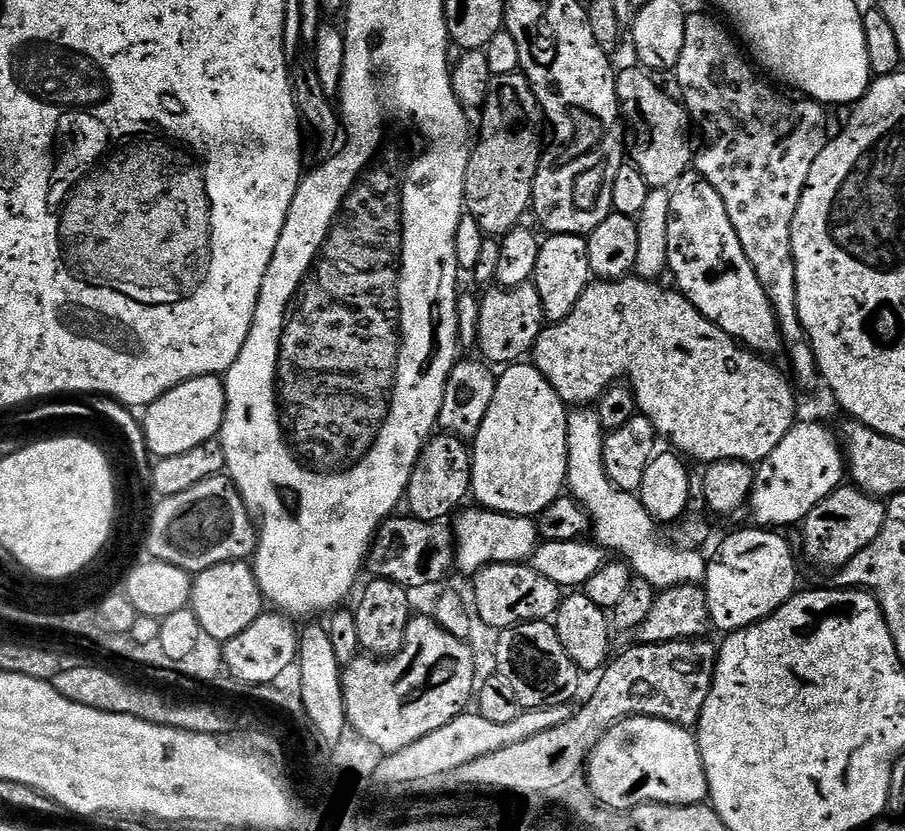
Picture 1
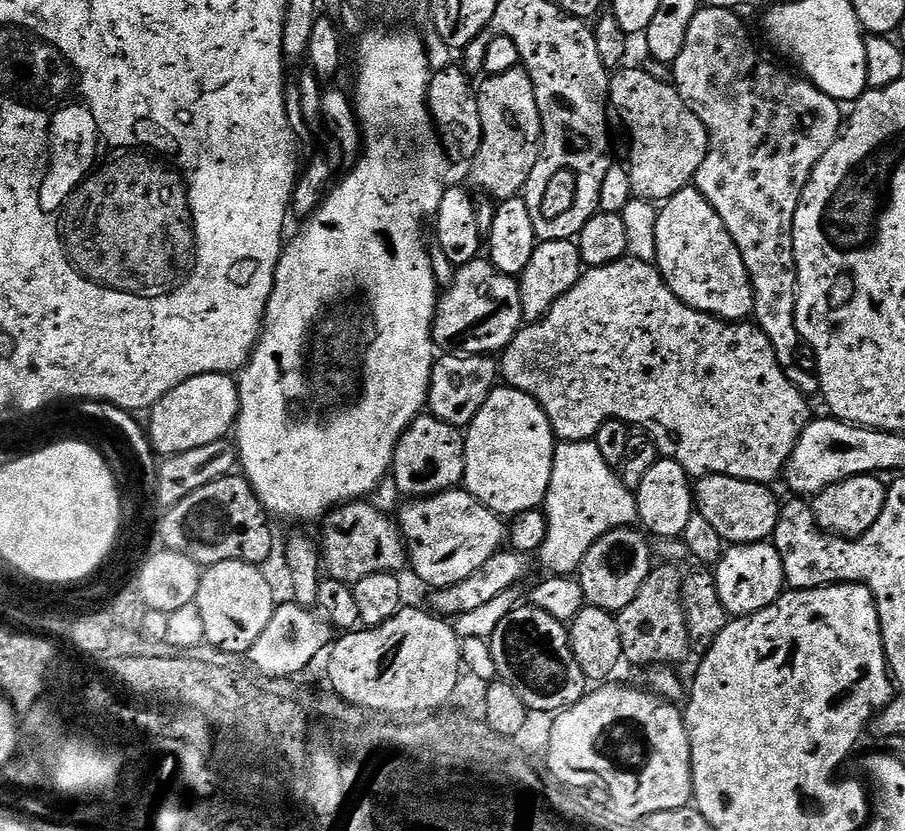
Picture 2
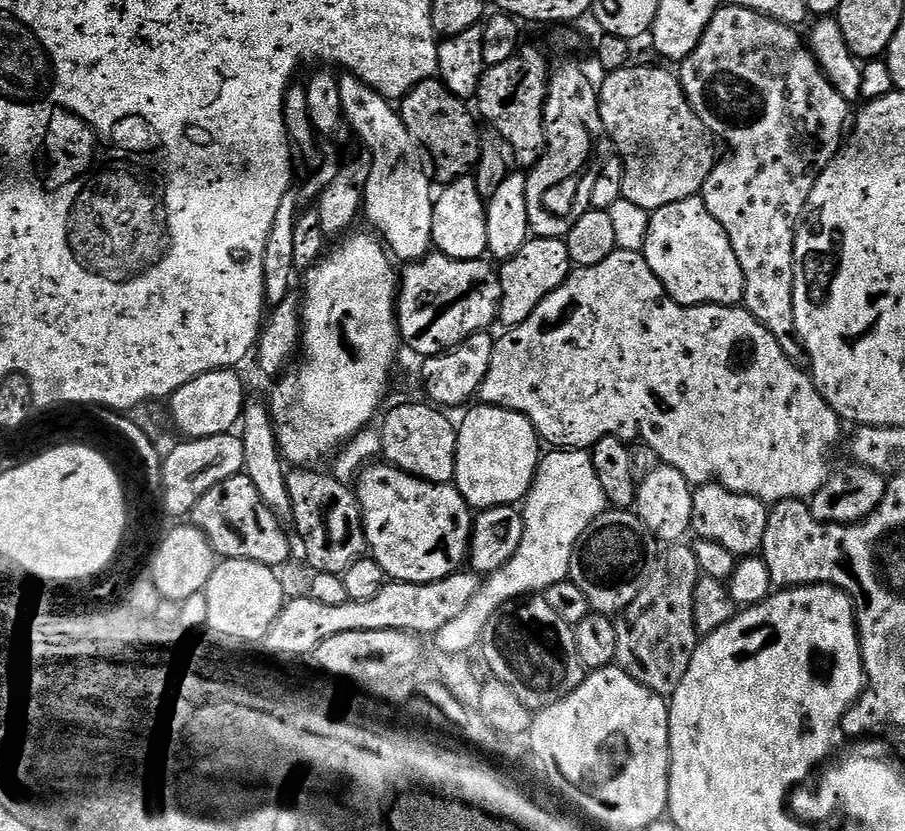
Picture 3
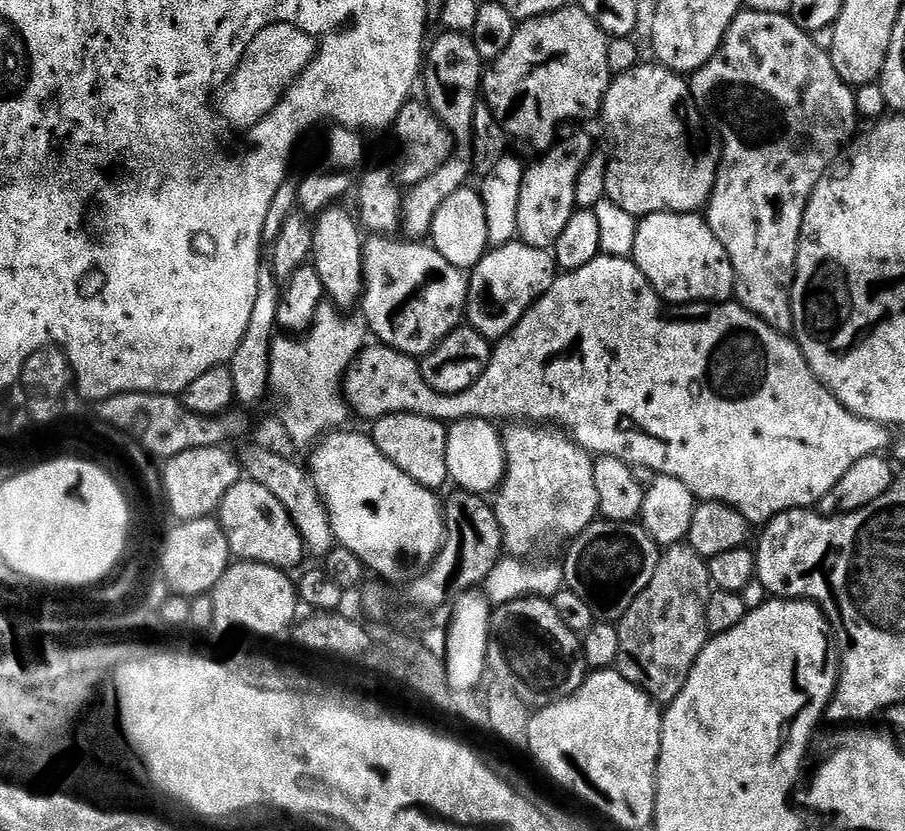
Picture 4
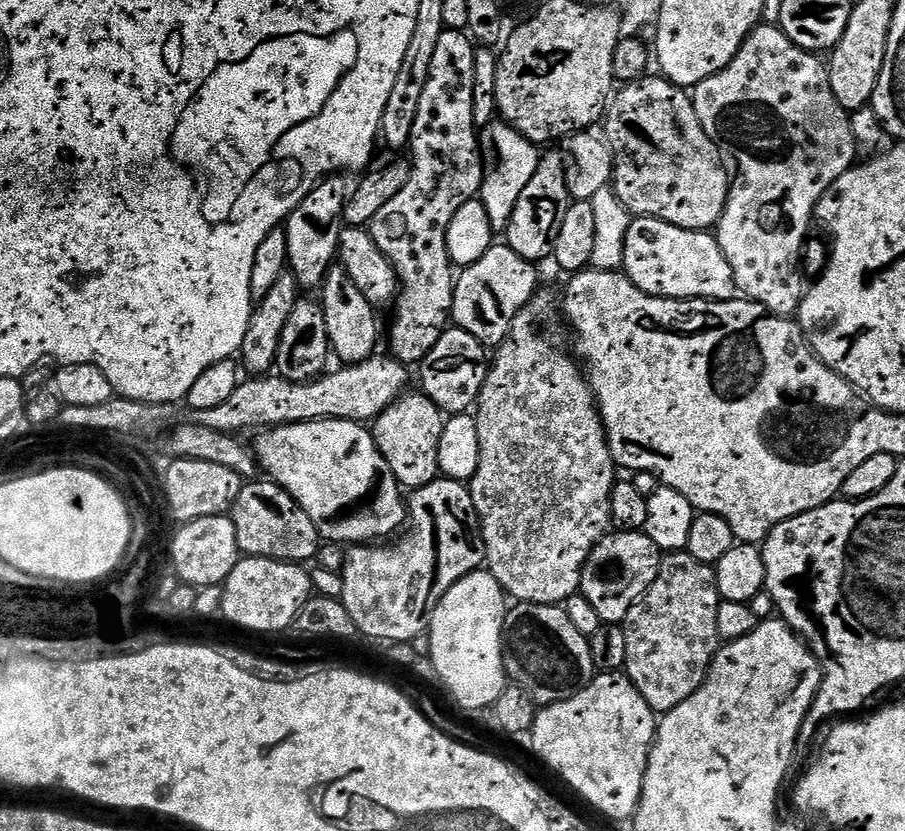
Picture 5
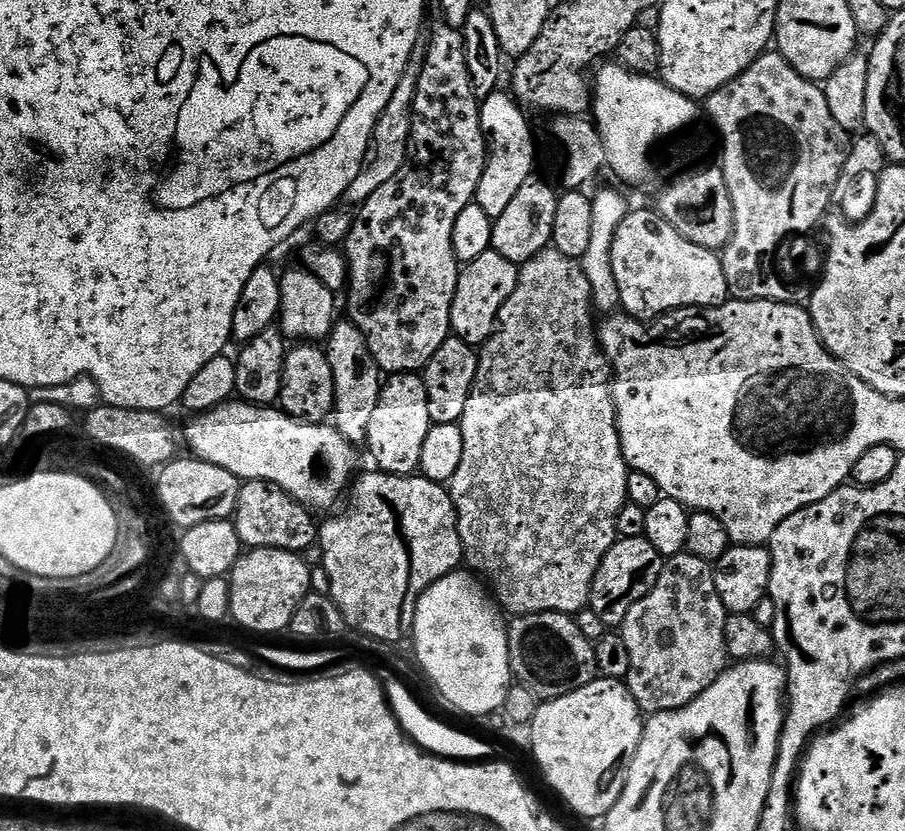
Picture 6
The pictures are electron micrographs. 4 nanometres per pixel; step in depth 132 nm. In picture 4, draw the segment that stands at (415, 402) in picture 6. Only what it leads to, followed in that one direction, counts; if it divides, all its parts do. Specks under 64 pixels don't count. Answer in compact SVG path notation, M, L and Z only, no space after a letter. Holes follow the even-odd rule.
M394 414L383 416L381 420L371 425L370 435L372 440L382 450L382 454L398 470L402 470L414 482L418 482L423 488L440 490L445 483L449 483L448 466L446 464L446 446L448 442L448 428L439 420L422 418L414 414Z

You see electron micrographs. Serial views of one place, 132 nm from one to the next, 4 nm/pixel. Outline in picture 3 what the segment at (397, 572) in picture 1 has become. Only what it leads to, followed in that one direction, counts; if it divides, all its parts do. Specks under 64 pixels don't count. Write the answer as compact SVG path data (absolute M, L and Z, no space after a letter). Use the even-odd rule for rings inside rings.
M296 466L287 473L290 505L293 507L292 524L304 543L304 556L308 564L316 572L325 572L339 576L348 568L359 562L366 552L364 539L364 519L360 513L360 502L356 499L356 493L349 486L343 485L332 477L331 474L324 476L320 470L311 470L306 466Z

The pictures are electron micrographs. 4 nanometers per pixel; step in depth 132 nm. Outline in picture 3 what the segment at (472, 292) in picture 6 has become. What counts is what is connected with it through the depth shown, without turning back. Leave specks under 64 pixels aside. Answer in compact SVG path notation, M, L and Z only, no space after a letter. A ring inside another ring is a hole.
M545 236L528 239L522 246L522 250L514 254L514 258L505 260L499 265L500 285L502 286L499 323L501 325L504 323L503 327L509 329L526 322L526 318L534 314L536 307L551 292L558 290L562 282L566 282L573 267L570 250L563 239L555 240Z

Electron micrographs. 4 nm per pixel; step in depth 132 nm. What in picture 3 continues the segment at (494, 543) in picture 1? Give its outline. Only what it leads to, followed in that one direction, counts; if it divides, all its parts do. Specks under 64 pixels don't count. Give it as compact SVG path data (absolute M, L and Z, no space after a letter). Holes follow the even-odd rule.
M376 462L360 472L355 493L364 519L367 551L389 581L429 584L452 576L465 567L468 546L472 542L474 512L462 498L455 483L431 484L429 480L420 480L400 468L393 468L387 462Z

